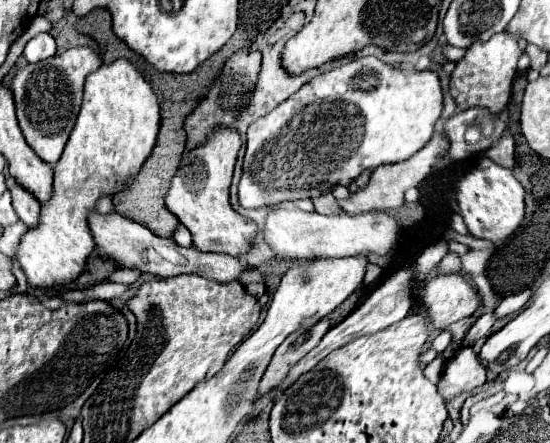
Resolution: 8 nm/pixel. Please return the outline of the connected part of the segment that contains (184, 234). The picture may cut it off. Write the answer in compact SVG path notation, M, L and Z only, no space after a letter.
M181 223L175 227L173 239L175 239L179 245L183 245L183 247L193 247L193 243L191 243L191 235L189 235L189 229L187 229L185 225L181 225Z

